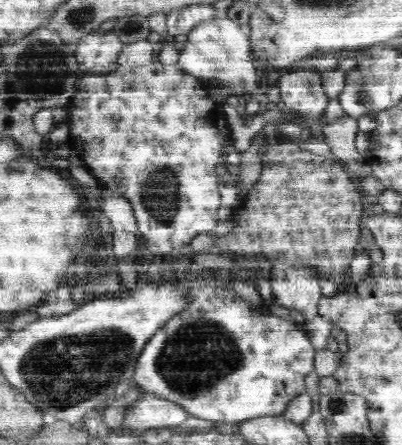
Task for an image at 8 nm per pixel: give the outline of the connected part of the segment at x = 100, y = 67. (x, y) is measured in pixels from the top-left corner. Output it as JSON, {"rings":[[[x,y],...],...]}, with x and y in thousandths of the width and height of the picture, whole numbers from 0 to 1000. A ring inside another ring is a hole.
{"rings":[[[229,70],[189,97],[187,128],[219,166],[264,162],[269,148],[284,148],[284,135],[303,117],[303,90],[284,81],[279,70],[264,76]]]}

